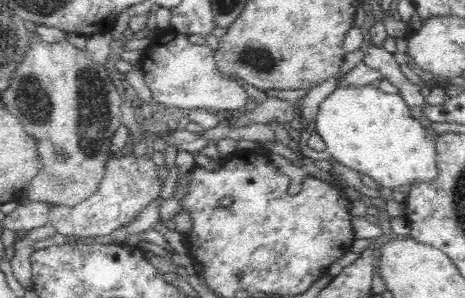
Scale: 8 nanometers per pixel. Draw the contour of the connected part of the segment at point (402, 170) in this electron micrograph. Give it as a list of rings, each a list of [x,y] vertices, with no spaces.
[[[343,86],[332,92],[321,102],[315,118],[315,130],[326,144],[326,151],[340,164],[357,170],[371,185],[380,188],[387,195],[392,190],[407,190],[411,184],[432,182],[438,178],[435,146],[439,132],[432,127],[423,127],[420,116],[407,106],[404,98],[385,93],[379,86]]]

